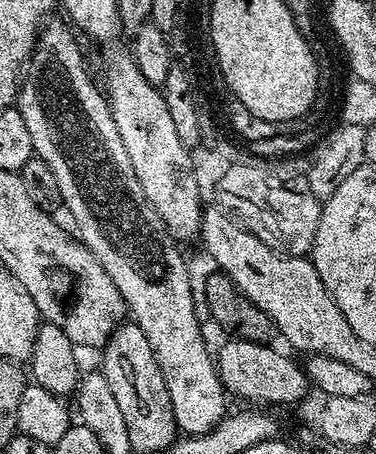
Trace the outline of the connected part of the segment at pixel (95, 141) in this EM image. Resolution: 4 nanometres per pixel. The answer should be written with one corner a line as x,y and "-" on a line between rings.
47,19
38,33
34,50
20,76
18,94
32,88
32,96
42,116
42,138
48,138
48,144
62,158
70,176
70,184
59,186
56,195
66,203
74,219
73,231
82,245
94,255
100,266
104,266
108,278
112,278
116,290
120,290
129,319
144,330
144,338
148,338
148,346
152,346
152,354
156,354
156,366
160,366
160,374
164,374
164,386
168,386
168,398
172,398
172,414
178,423
179,433
199,436
215,428
227,415
228,393
218,377
212,348
210,352
198,325
198,312
194,309
196,288
190,285
190,272
175,237
171,236
169,228
148,202
136,178
136,170
132,170
132,158
128,158
120,130
116,130
110,101
103,89
96,88
90,81
73,34
54,19

